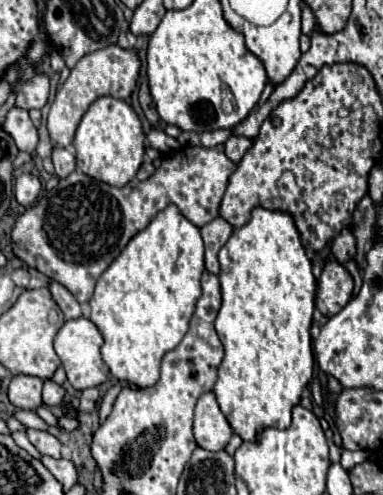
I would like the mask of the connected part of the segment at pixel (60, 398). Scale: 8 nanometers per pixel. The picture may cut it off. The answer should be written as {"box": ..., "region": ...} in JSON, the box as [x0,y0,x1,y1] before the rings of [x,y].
{"box":[42,379,64,407],"region":[[[46,379],[44,381],[44,391],[42,391],[42,401],[46,407],[56,407],[56,405],[62,405],[64,403],[64,387],[62,385],[56,385],[54,381]]]}

